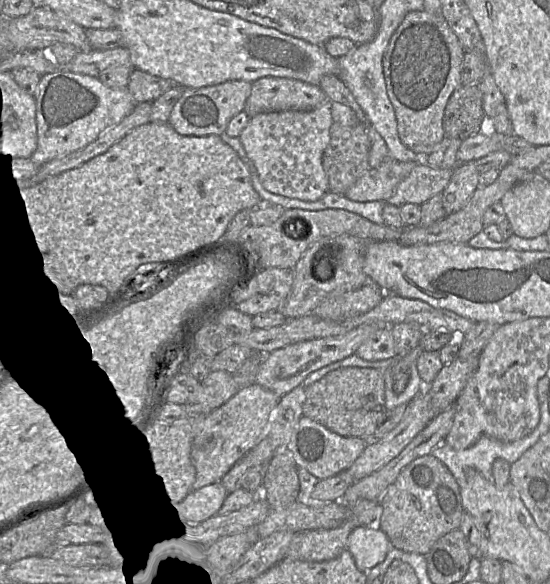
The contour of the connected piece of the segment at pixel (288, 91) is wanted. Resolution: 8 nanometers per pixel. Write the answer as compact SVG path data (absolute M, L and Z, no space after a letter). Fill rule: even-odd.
M263 77L252 83L244 112L252 118L260 113L309 111L327 100L318 85L284 77Z

